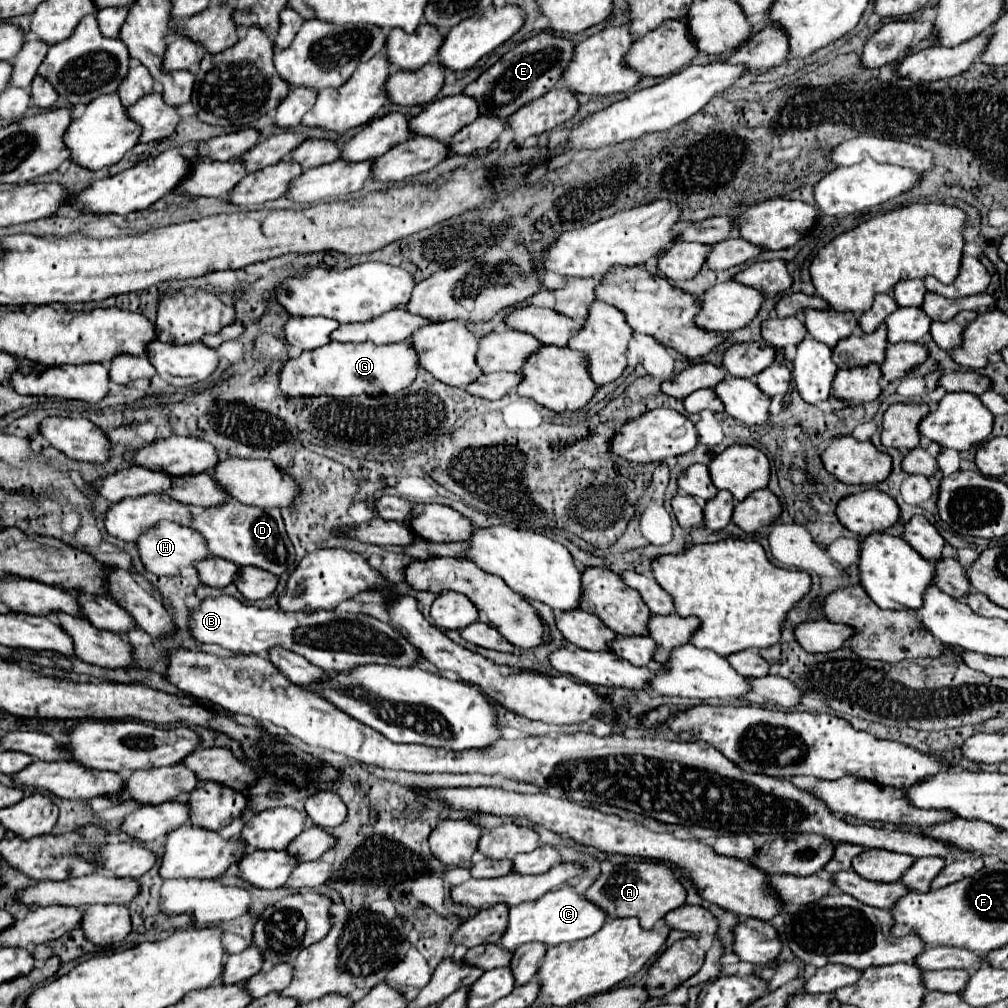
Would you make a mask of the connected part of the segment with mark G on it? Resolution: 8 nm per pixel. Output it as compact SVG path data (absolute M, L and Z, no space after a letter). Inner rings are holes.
M409 340L383 346L377 346L373 342L329 342L321 348L303 352L295 360L287 360L279 370L279 386L287 396L379 396L407 388L415 380L417 368L417 354Z

